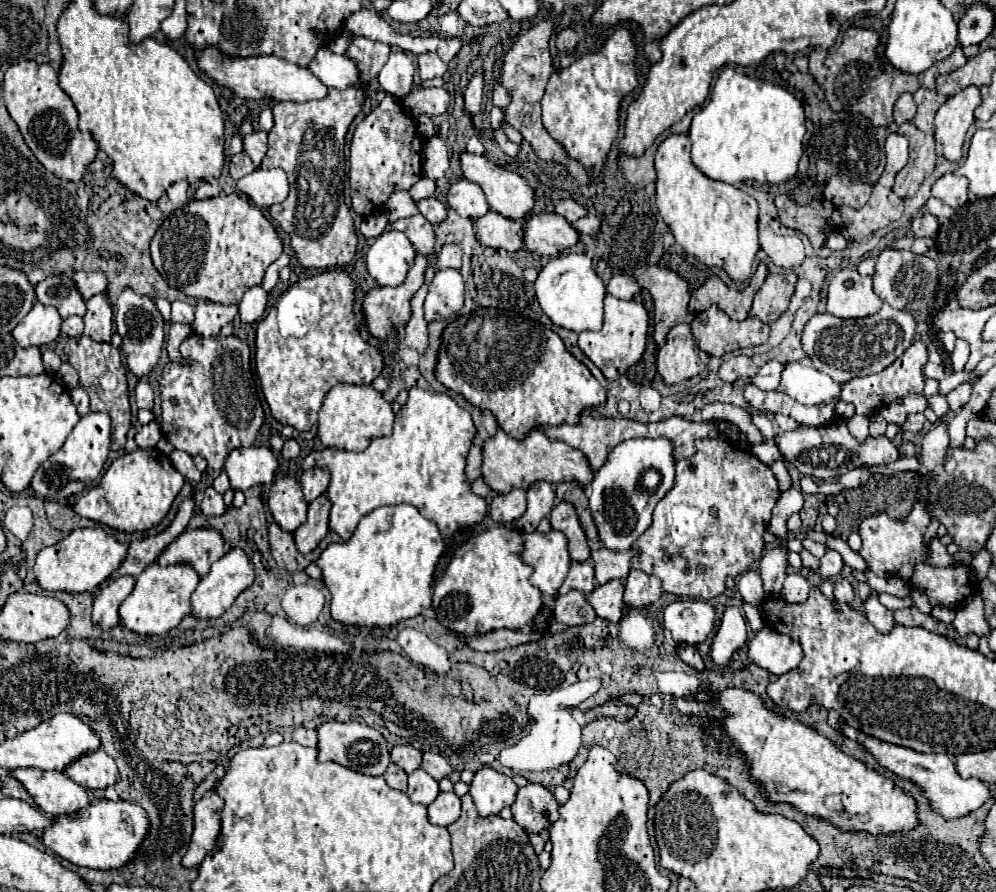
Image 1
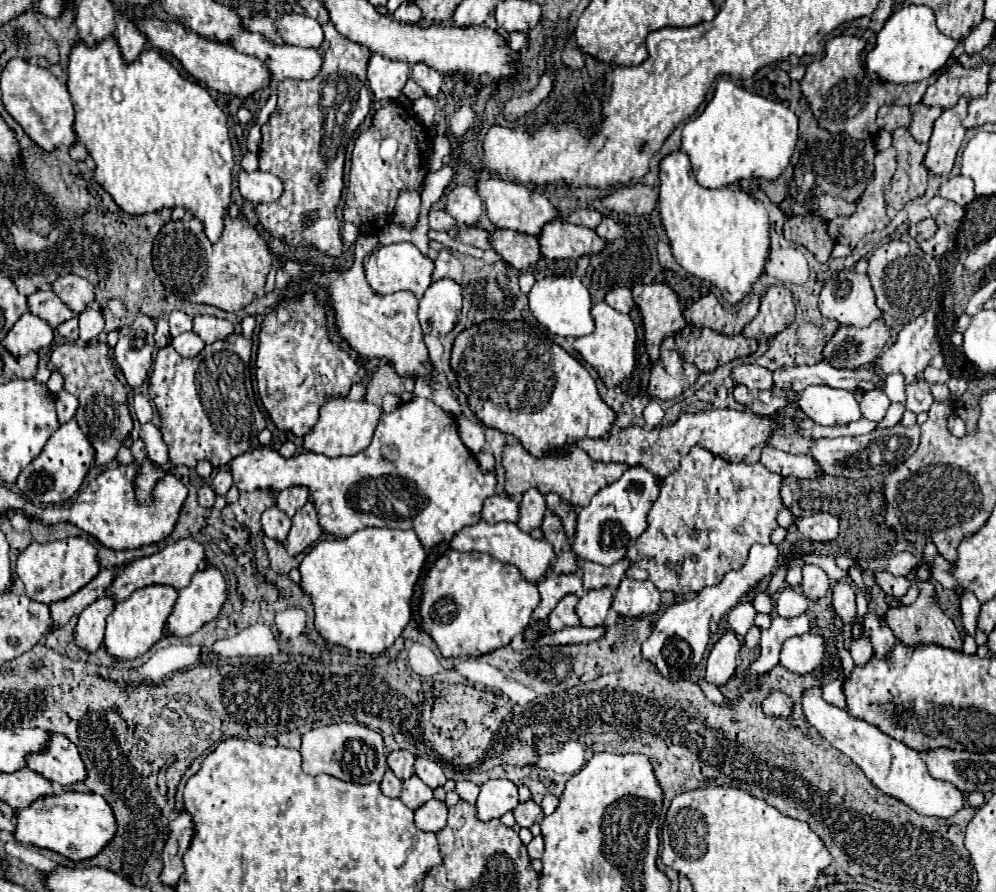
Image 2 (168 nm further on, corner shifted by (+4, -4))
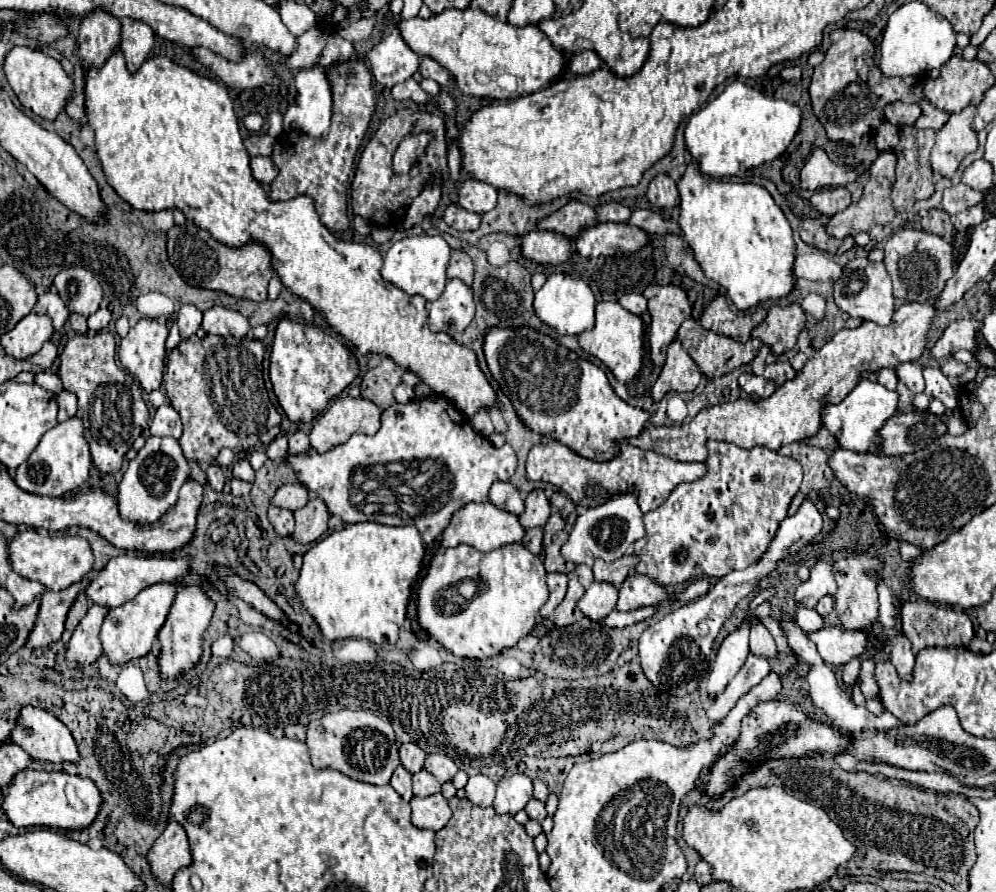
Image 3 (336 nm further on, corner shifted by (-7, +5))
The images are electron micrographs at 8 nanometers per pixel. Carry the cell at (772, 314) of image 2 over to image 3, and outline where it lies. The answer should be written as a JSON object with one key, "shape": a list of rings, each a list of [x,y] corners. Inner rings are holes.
{"shape":[[[797,303],[789,307],[773,305],[765,321],[751,331],[751,337],[761,339],[765,345],[769,345],[773,355],[777,357],[795,345],[797,335],[803,331],[803,327],[805,313]]]}

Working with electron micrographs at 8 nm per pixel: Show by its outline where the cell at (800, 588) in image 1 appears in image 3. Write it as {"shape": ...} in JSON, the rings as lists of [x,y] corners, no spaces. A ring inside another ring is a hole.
{"shape":[[[797,605],[797,613],[795,613],[795,619],[799,623],[799,627],[805,631],[805,633],[813,633],[813,631],[819,631],[823,627],[823,617],[813,611],[813,609],[805,609],[805,607],[799,607]]]}

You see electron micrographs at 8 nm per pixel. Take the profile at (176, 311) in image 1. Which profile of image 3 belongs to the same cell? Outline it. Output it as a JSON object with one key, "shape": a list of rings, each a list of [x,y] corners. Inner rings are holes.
{"shape":[[[181,305],[177,313],[177,325],[183,339],[193,337],[195,331],[201,327],[201,311],[195,305]]]}

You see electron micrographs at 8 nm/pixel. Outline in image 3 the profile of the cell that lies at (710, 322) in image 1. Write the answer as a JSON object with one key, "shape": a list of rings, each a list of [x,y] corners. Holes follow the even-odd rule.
{"shape":[[[687,319],[687,321],[681,325],[677,339],[681,341],[683,349],[691,355],[691,359],[697,363],[697,367],[701,369],[701,373],[703,373],[707,379],[715,379],[715,377],[727,375],[727,373],[731,373],[733,369],[751,363],[753,357],[757,355],[757,351],[761,349],[761,345],[763,345],[759,339],[749,339],[747,343],[739,343],[739,341],[731,339],[731,337],[717,335],[717,333],[713,333],[713,331],[703,329],[701,323],[695,321],[695,319]]]}

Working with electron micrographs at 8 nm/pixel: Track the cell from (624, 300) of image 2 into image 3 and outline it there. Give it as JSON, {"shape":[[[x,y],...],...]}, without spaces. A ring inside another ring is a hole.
{"shape":[[[627,293],[619,299],[619,305],[633,315],[641,315],[647,309],[647,299],[639,293]]]}

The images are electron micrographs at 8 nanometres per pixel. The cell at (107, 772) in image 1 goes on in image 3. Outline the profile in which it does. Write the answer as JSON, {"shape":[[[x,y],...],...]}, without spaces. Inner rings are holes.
{"shape":[[[31,705],[21,707],[19,717],[15,719],[15,727],[11,729],[11,741],[23,747],[23,751],[31,755],[33,759],[41,759],[49,763],[63,763],[63,761],[77,763],[79,761],[79,751],[75,747],[73,735],[67,731],[67,727],[59,719],[55,719],[55,715],[39,707],[31,707]]]}

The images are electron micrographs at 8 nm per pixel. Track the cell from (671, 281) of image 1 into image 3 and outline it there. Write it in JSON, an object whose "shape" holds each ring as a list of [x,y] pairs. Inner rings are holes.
{"shape":[[[651,285],[643,293],[649,303],[651,327],[649,327],[649,345],[651,359],[657,367],[665,361],[665,351],[669,343],[677,337],[677,331],[685,319],[691,317],[691,305],[683,289],[667,285]]]}

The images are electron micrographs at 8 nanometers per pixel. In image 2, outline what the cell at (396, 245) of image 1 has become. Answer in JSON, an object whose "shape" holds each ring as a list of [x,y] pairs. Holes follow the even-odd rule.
{"shape":[[[398,242],[398,244],[388,244],[388,246],[376,246],[370,254],[368,260],[364,262],[364,272],[370,288],[378,294],[392,294],[398,290],[410,290],[416,294],[416,298],[422,298],[426,288],[432,282],[432,260],[424,256],[414,244],[410,242]]]}

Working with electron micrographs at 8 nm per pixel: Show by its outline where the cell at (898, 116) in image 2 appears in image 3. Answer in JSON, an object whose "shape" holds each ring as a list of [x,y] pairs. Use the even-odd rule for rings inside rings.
{"shape":[[[901,101],[889,103],[885,107],[885,119],[889,123],[893,123],[895,127],[905,127],[905,125],[913,125],[915,119],[921,115],[921,107],[917,103],[913,105],[905,105]]]}

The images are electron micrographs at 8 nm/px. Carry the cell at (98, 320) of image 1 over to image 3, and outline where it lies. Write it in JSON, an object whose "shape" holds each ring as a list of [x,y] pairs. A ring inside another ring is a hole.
{"shape":[[[103,305],[97,313],[93,313],[93,315],[87,319],[87,323],[89,323],[89,331],[91,331],[91,333],[101,331],[101,329],[107,327],[109,321],[111,321],[111,311]]]}

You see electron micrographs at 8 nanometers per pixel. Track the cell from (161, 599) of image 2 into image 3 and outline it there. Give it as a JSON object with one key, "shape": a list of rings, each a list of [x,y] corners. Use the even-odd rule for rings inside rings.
{"shape":[[[155,583],[151,587],[145,587],[135,599],[127,601],[117,609],[111,609],[105,615],[99,639],[101,639],[103,655],[109,659],[109,663],[123,665],[129,663],[131,659],[145,657],[153,649],[159,627],[163,627],[167,619],[175,593],[177,593],[177,583]]]}

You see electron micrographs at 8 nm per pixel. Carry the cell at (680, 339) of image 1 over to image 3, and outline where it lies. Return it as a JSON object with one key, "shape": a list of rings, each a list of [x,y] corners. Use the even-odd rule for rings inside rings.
{"shape":[[[675,339],[671,347],[667,349],[667,361],[661,369],[659,379],[655,381],[651,389],[651,397],[659,403],[665,393],[669,391],[695,391],[695,387],[701,381],[701,371],[695,365],[695,361],[683,351],[681,343]]]}

